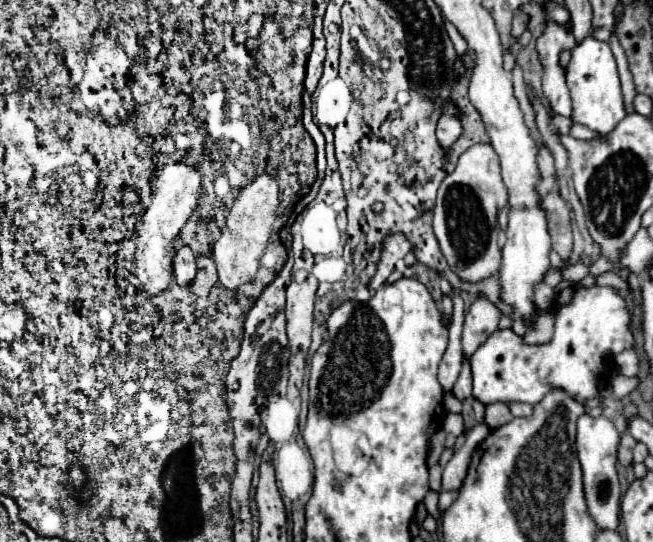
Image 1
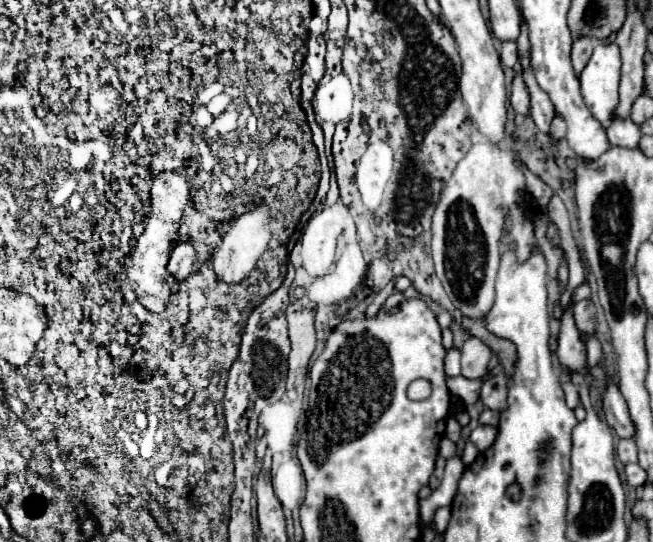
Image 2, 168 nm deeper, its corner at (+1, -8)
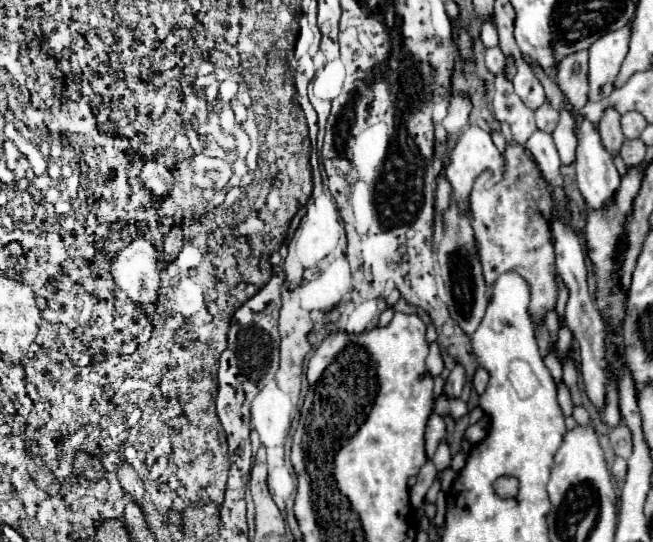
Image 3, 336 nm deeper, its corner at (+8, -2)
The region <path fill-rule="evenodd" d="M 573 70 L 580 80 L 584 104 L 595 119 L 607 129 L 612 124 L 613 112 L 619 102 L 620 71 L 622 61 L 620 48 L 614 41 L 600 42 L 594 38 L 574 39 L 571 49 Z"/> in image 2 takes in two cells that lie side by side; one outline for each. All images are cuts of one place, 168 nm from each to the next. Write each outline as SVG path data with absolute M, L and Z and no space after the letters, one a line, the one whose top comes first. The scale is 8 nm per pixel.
M588 37L574 39L571 49L571 62L577 79L580 78L580 72L583 72L585 65L587 65L591 59L596 45L600 43L598 40Z
M614 41L601 42L578 79L584 104L605 129L614 121L613 112L619 102L621 68L619 46Z

